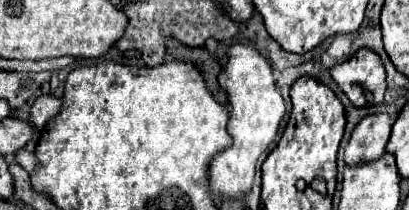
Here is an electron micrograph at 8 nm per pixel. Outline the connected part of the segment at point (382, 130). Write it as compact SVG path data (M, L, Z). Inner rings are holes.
M372 113L360 119L344 153L346 163L354 165L364 159L378 159L378 155L384 155L390 139L390 127L392 123L388 113Z

